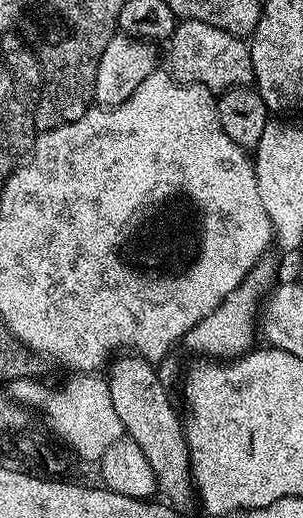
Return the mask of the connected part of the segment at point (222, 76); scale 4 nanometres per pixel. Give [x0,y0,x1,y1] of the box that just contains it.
[168,20,254,94]

